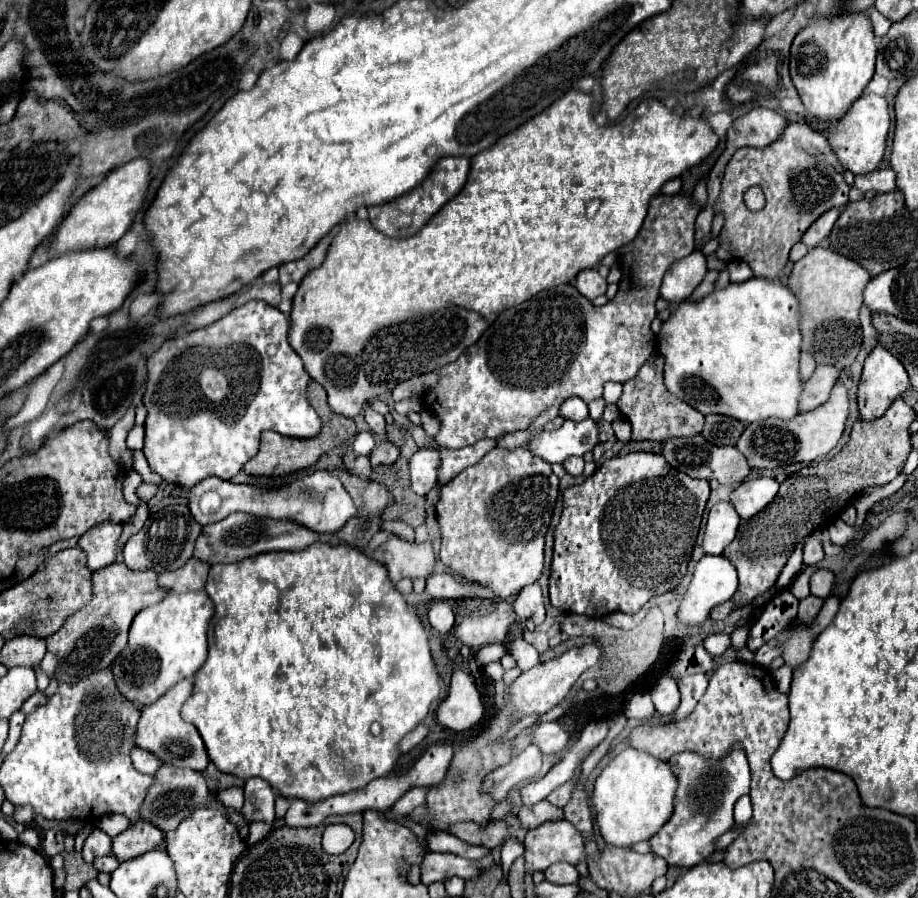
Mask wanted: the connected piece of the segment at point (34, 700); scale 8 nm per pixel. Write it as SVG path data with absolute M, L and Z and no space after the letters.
M36 692L36 694L22 706L22 712L24 712L24 714L30 714L36 706L40 706L40 704L44 704L44 702L48 702L48 696L46 696L44 692Z

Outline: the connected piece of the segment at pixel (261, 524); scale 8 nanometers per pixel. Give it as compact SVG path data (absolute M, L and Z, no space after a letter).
M234 512L226 516L224 520L204 526L202 536L198 536L198 544L194 550L194 558L206 560L210 564L216 562L242 562L246 558L274 552L274 550L304 550L310 544L318 540L318 534L302 524L296 524L292 520L272 520L272 518L260 518L246 512Z

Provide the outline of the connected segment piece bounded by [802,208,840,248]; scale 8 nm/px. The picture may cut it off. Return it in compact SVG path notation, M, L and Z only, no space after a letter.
M832 208L830 212L826 212L826 216L818 218L816 224L810 226L810 232L806 232L806 236L802 236L802 242L804 242L808 248L816 248L824 238L828 238L828 234L832 232L838 216L840 216L840 212L838 212L836 208Z

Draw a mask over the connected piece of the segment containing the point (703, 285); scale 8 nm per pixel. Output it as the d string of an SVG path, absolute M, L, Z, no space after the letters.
M708 272L708 274L704 276L704 280L698 284L698 288L692 292L692 296L690 296L688 300L698 302L698 300L702 300L704 296L708 296L708 294L714 290L714 282L716 282L716 278L718 278L718 272Z

